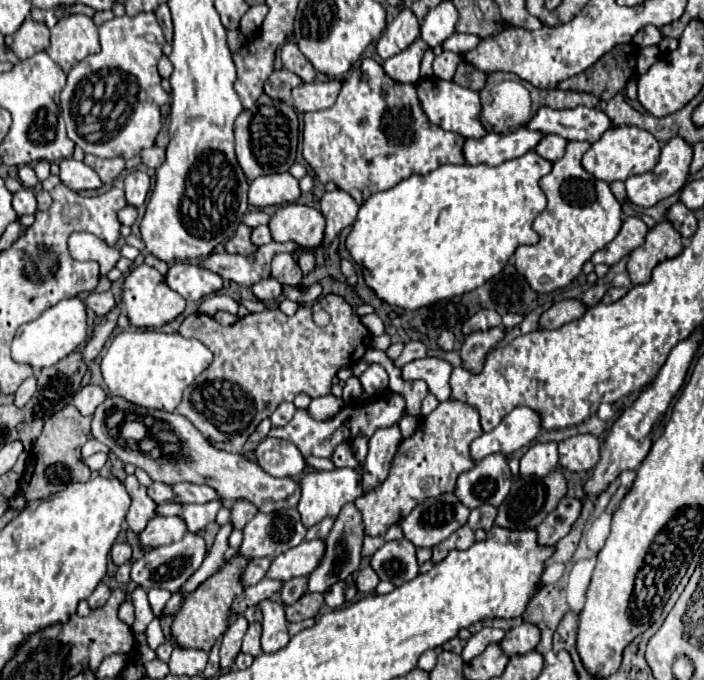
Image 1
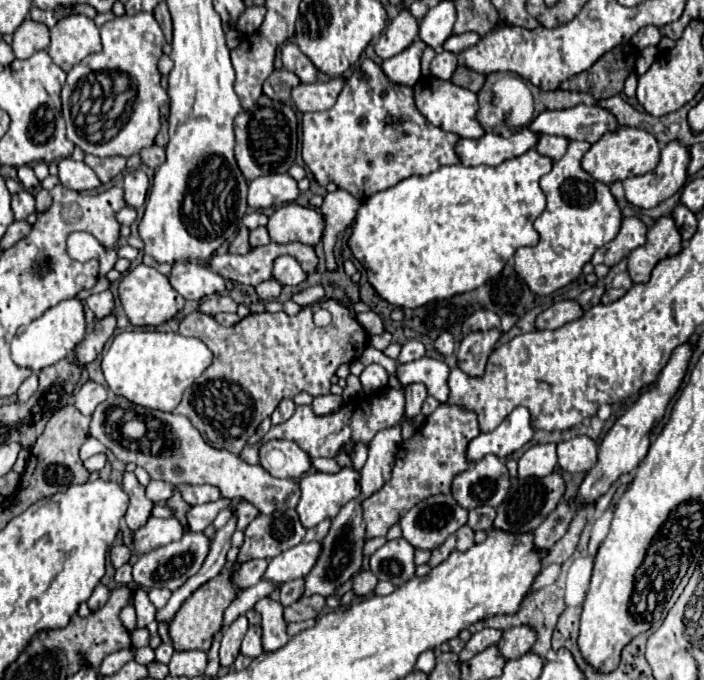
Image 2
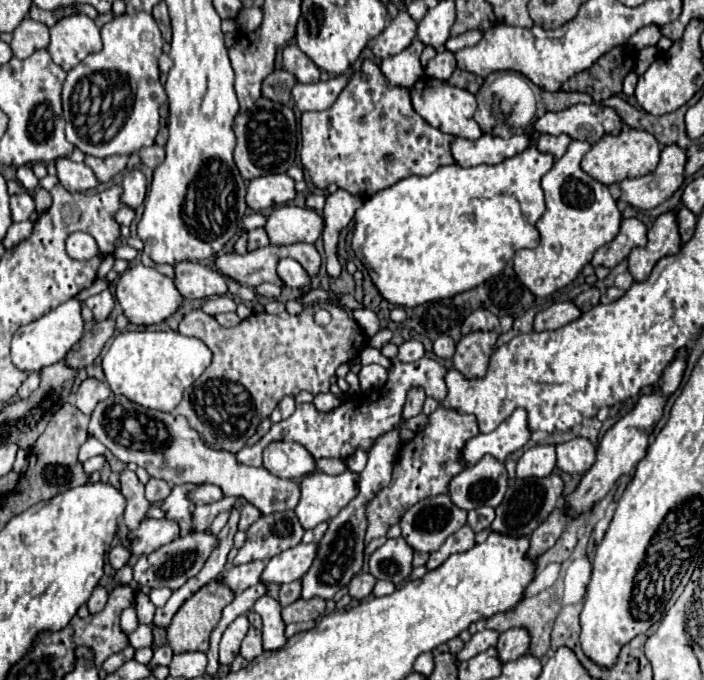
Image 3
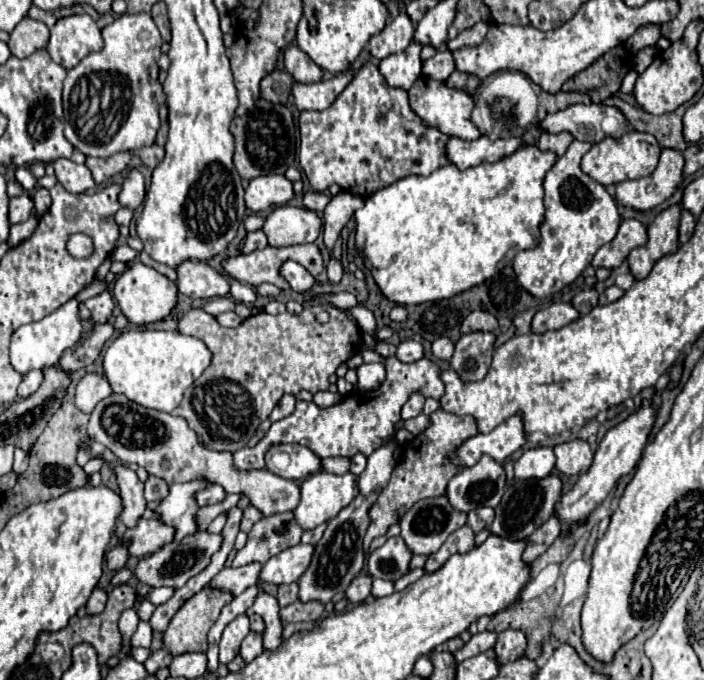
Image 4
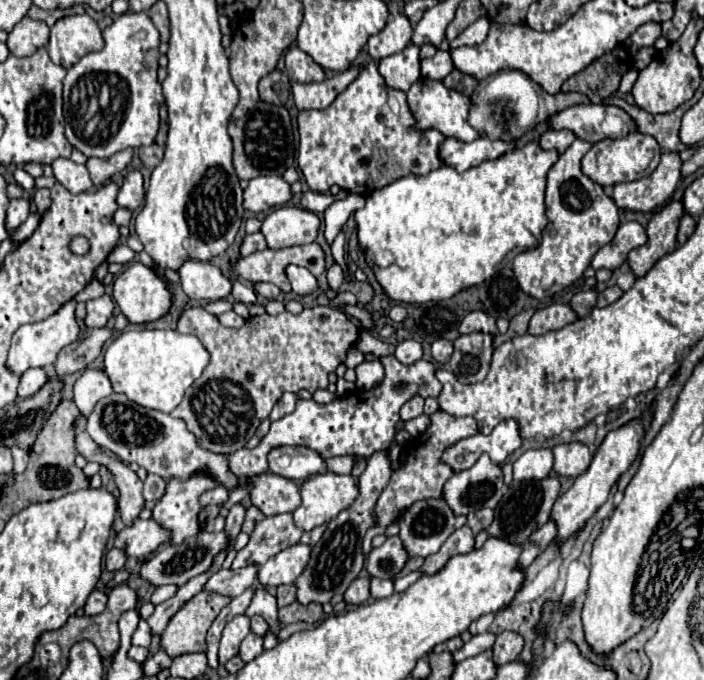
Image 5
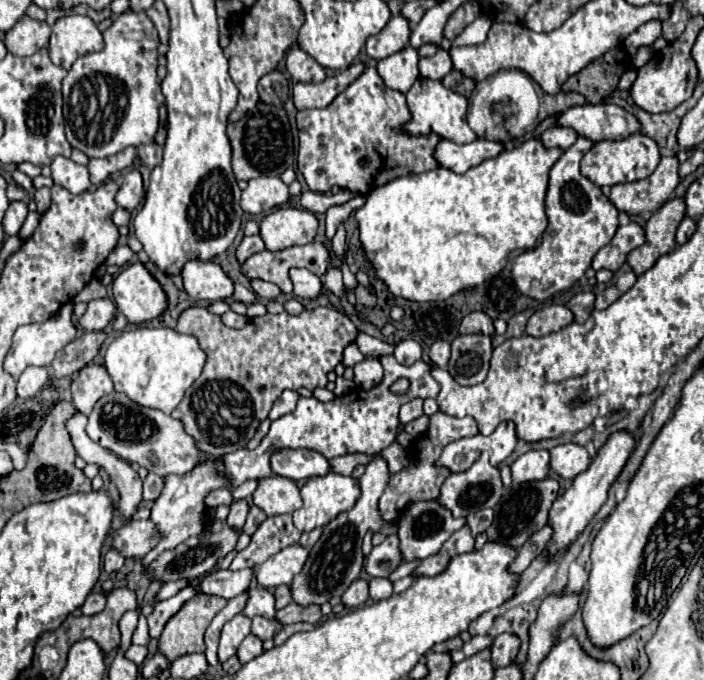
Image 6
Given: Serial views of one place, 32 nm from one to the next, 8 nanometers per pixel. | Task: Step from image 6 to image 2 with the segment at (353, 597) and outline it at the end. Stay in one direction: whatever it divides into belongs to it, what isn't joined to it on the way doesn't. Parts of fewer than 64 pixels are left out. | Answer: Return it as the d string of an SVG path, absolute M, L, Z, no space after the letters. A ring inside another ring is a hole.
M362 570L362 572L358 572L358 574L354 576L354 592L356 592L358 596L368 596L368 594L372 594L374 588L376 588L376 584L378 584L378 578L376 578L370 570Z

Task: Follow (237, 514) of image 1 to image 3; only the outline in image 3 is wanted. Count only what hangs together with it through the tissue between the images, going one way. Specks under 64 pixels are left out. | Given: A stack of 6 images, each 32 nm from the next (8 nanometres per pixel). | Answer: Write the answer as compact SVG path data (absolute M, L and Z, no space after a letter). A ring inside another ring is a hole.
M242 504L238 510L240 510L240 524L238 524L238 528L242 532L246 532L250 528L250 524L260 518L260 510L254 508L252 504Z

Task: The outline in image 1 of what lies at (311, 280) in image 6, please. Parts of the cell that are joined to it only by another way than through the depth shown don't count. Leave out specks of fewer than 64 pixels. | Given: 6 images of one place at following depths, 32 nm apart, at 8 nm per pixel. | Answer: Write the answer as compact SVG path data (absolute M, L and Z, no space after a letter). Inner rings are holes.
M276 254L272 260L272 276L282 284L298 286L302 280L302 272L290 254Z

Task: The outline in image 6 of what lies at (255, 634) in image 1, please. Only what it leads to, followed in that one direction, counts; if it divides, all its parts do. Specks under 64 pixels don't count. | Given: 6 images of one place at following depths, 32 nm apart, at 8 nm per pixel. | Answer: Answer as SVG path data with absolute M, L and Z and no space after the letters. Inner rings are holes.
M250 634L250 636L246 636L246 638L242 640L242 644L240 644L240 648L238 648L238 658L240 658L242 664L246 664L246 662L250 662L252 658L260 656L262 652L264 652L262 640L256 638L254 634Z

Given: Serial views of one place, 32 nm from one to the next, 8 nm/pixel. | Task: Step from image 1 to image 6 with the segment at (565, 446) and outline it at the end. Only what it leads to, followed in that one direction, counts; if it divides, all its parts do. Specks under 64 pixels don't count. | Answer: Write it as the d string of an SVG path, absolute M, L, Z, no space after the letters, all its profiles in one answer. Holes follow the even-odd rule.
M562 444L550 450L550 470L562 478L576 478L590 466L590 456L580 444Z

